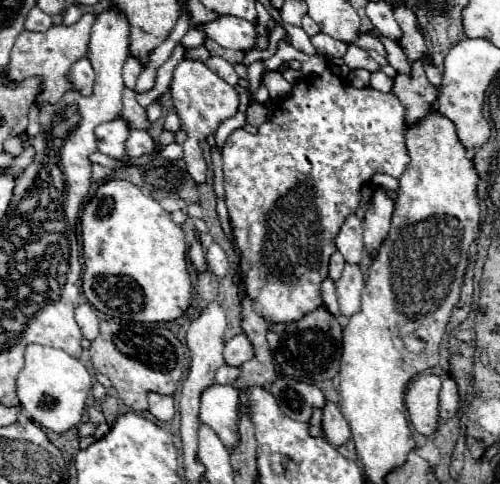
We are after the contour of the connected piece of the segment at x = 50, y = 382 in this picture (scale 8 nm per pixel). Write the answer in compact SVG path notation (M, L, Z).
M29 344L25 350L25 366L17 378L17 396L27 416L53 432L67 432L75 428L85 412L87 396L91 392L91 376L87 368L59 348Z

